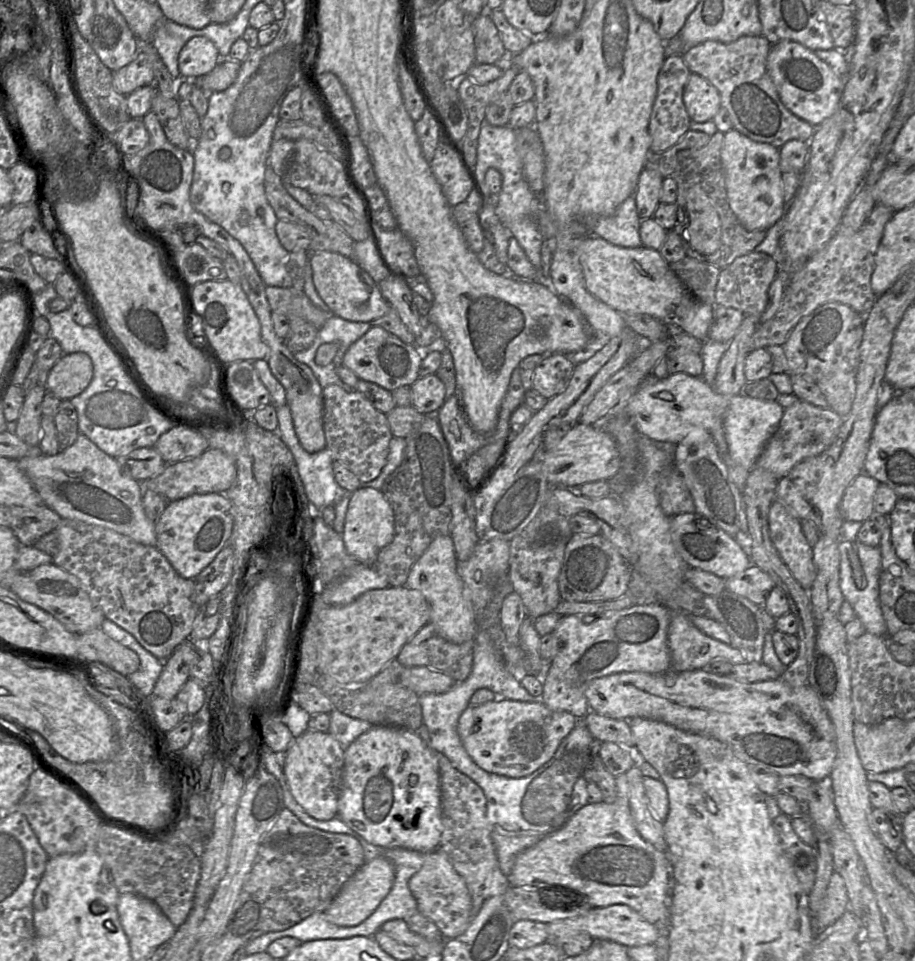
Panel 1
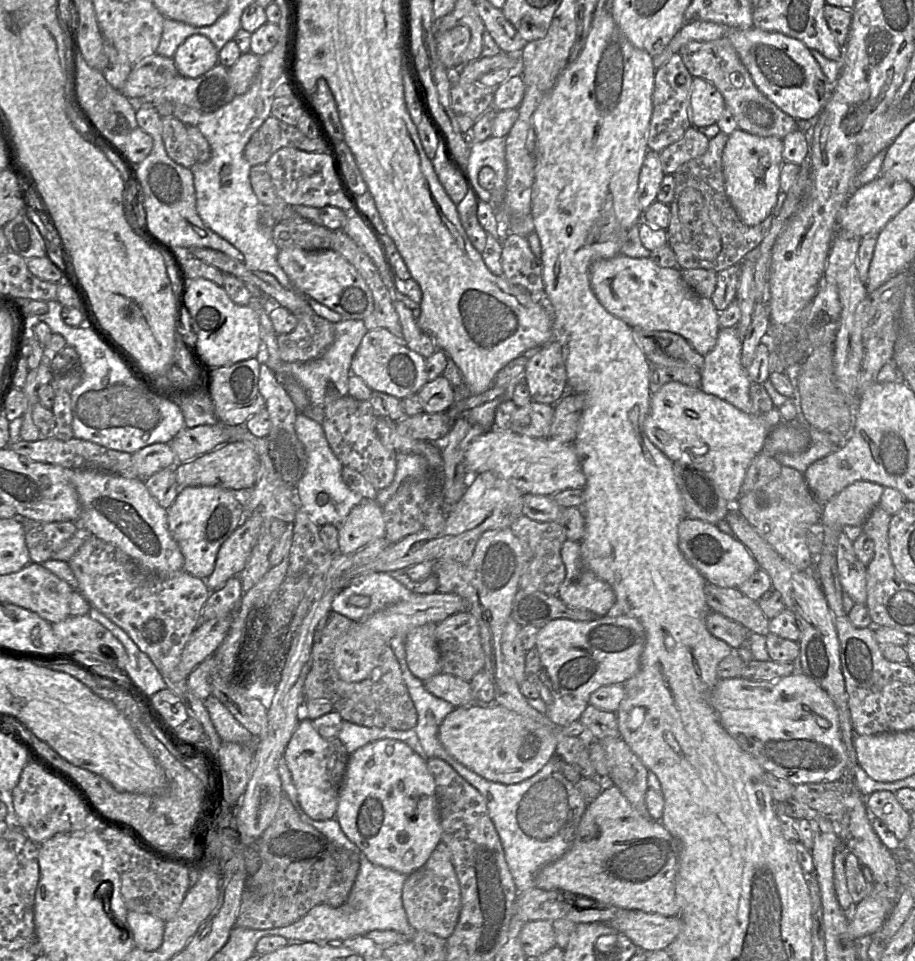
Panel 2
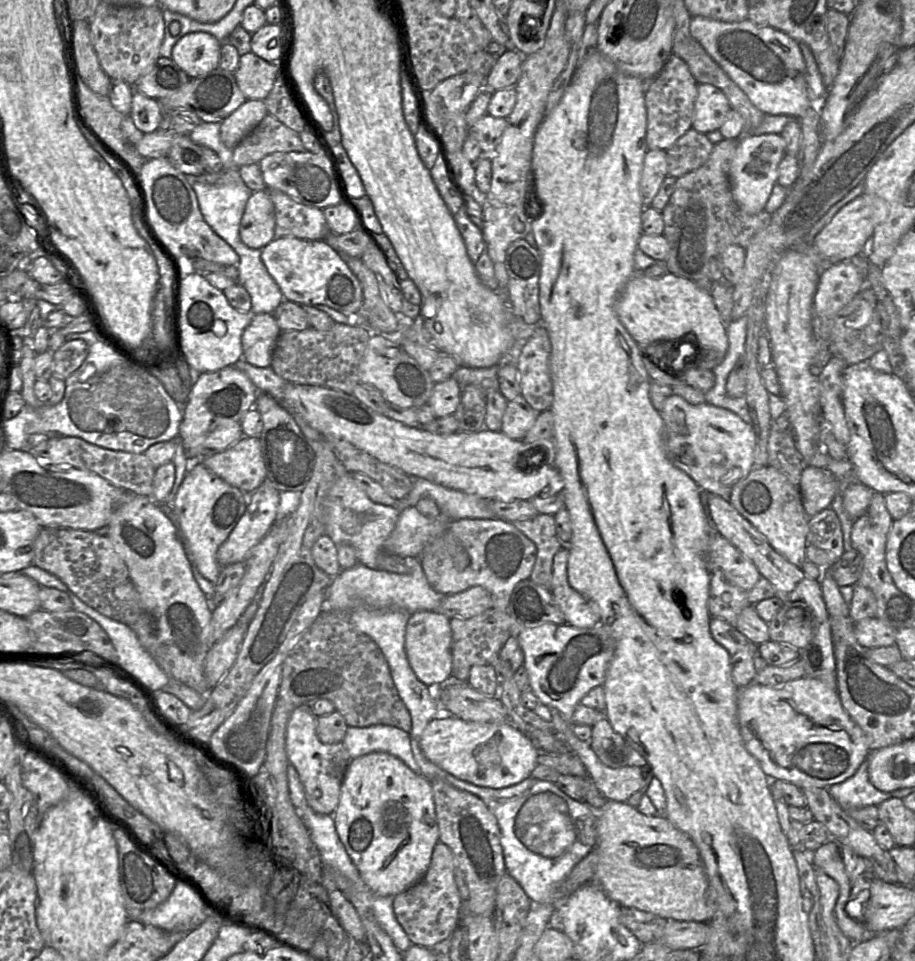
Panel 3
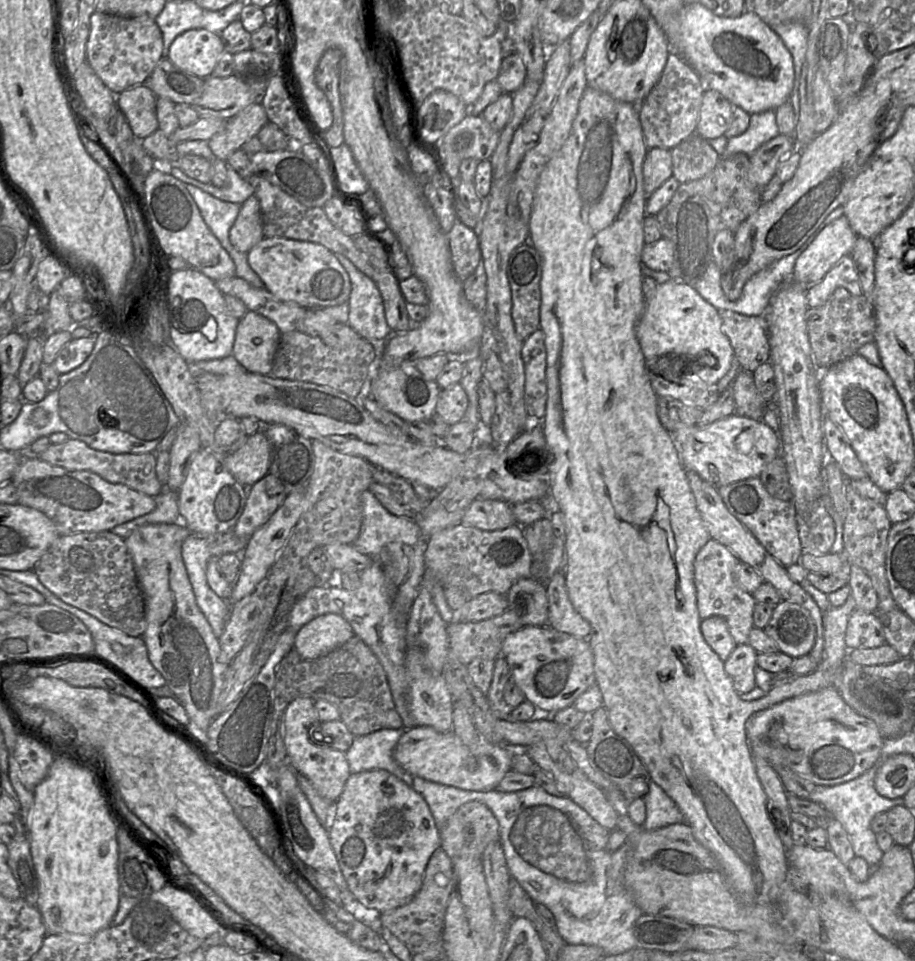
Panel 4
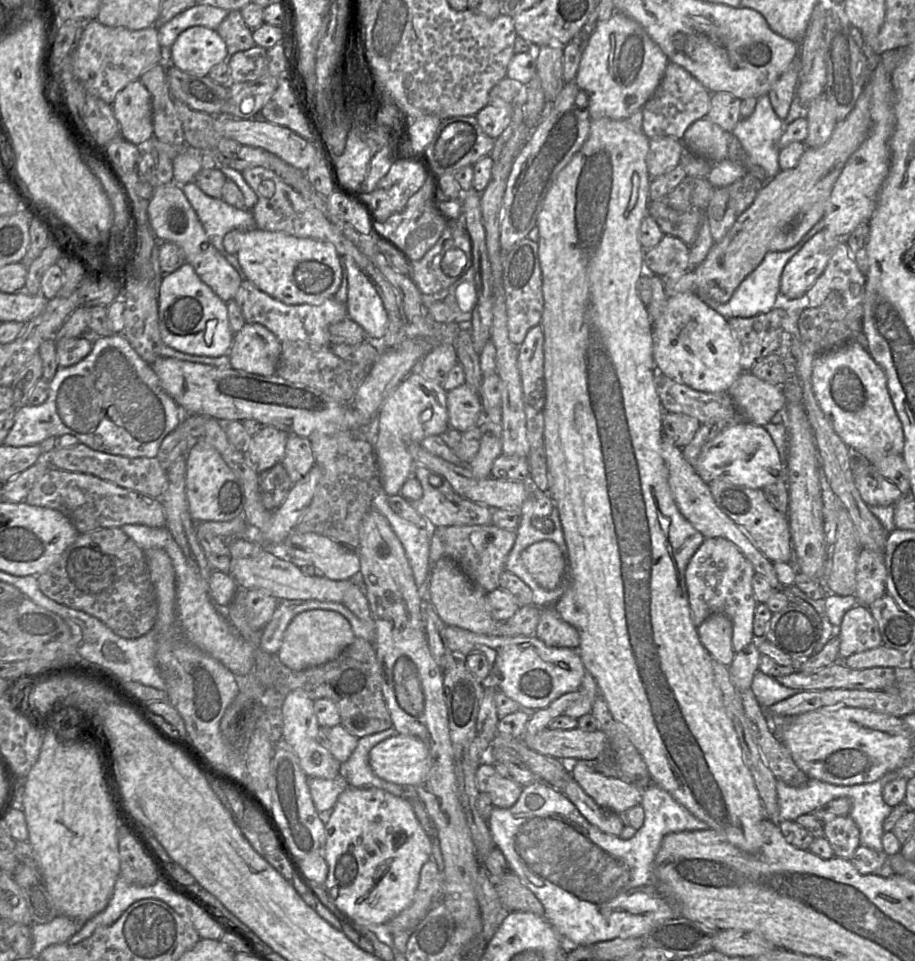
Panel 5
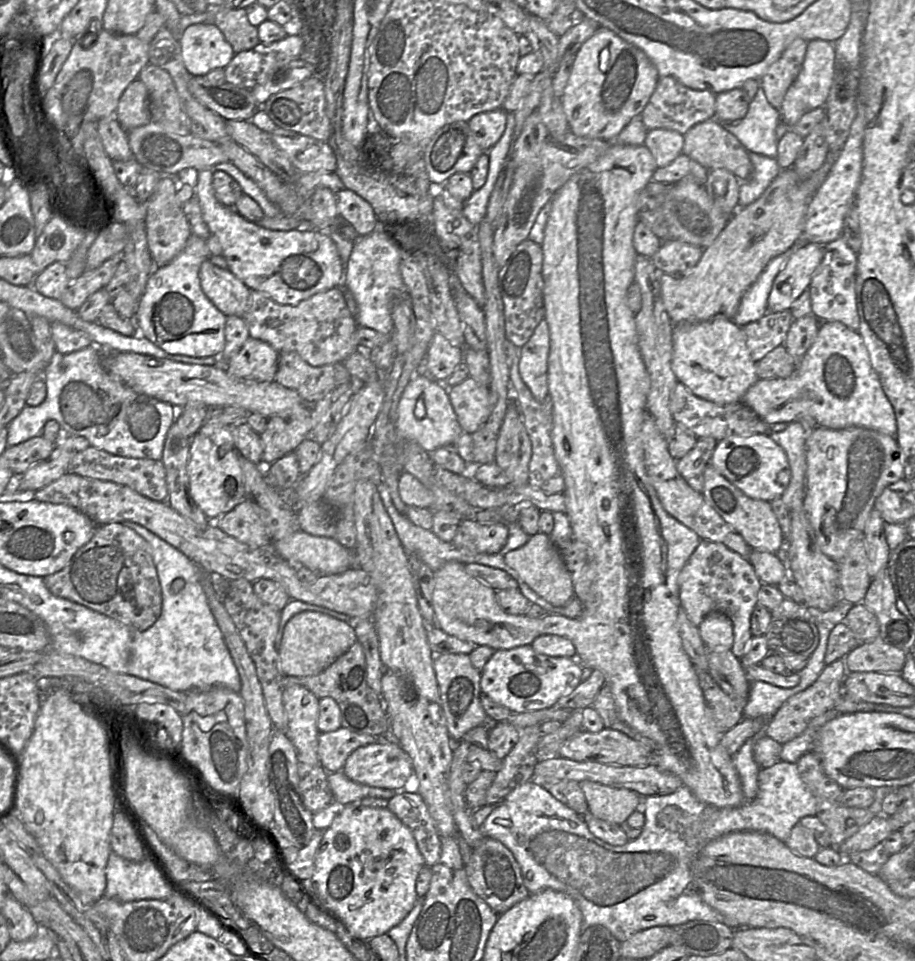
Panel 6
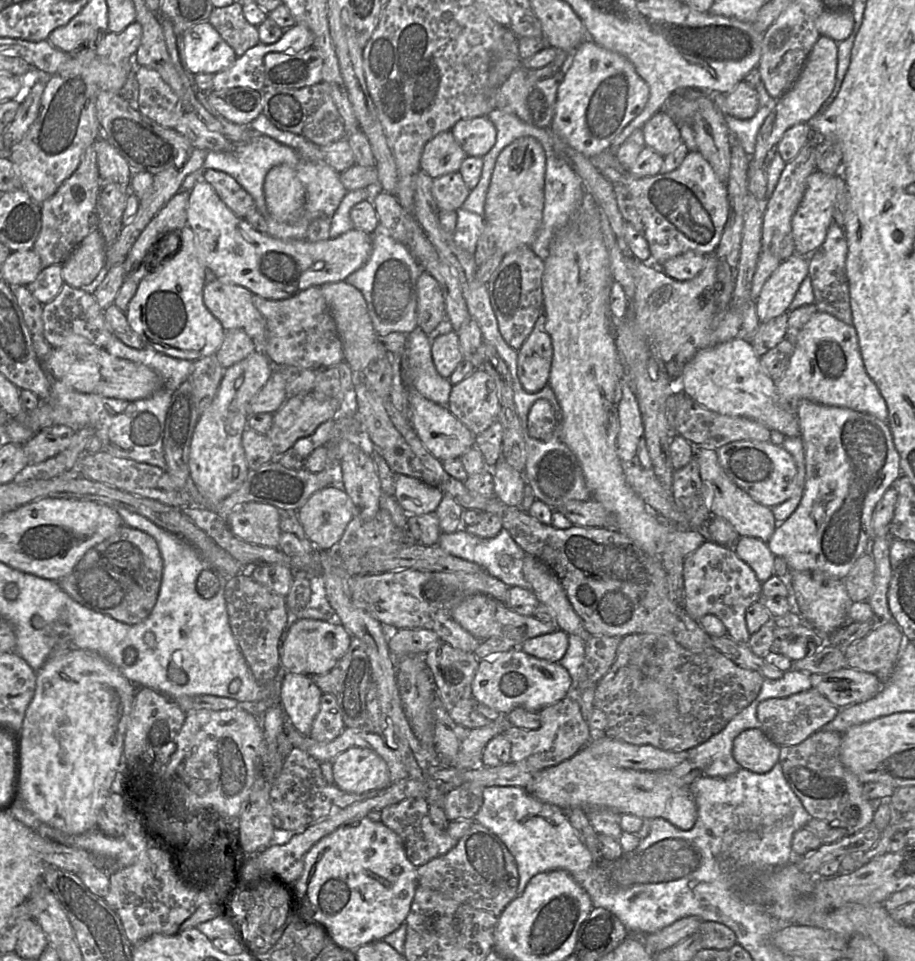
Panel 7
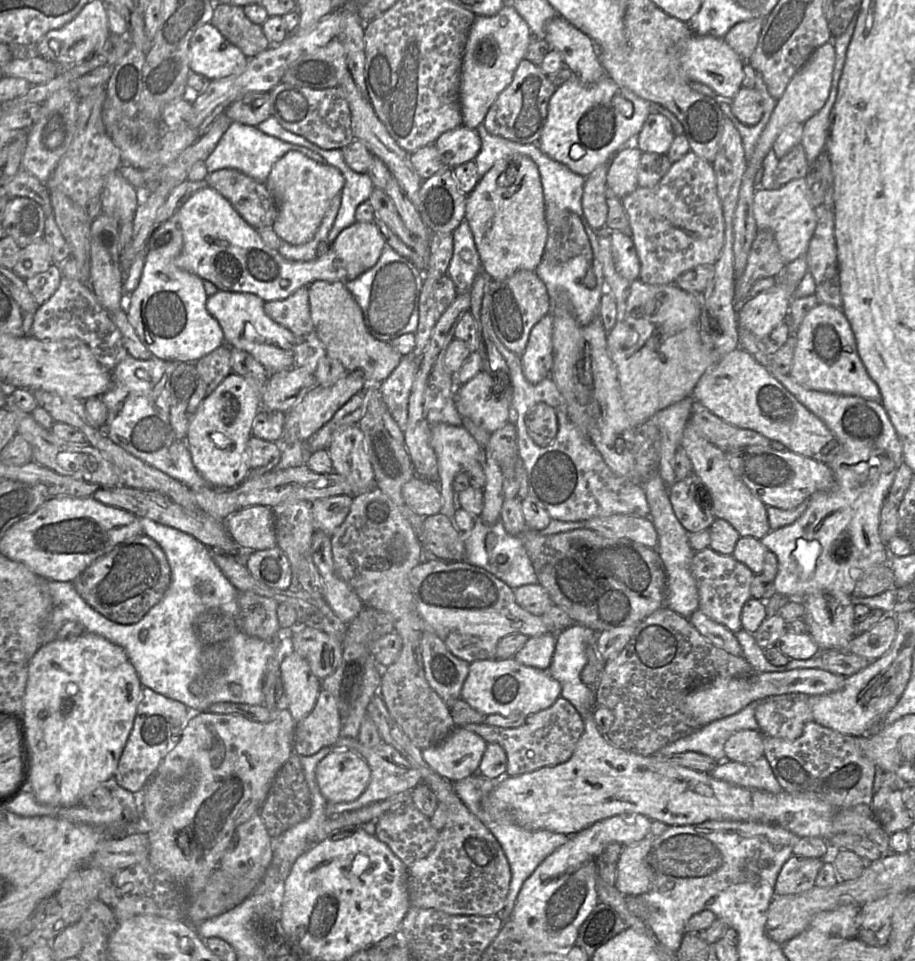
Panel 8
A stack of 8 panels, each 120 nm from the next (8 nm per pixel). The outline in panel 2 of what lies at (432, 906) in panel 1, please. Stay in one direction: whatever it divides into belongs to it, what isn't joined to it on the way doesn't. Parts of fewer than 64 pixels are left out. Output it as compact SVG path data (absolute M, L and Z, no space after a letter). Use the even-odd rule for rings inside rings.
M443 841L437 844L426 863L407 877L402 903L414 931L426 931L443 939L454 931L461 910L461 889L450 850Z

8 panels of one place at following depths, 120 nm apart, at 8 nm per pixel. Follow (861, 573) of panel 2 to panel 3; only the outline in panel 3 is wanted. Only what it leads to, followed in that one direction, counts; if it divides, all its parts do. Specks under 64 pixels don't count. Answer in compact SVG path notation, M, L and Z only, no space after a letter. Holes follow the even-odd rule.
M826 508L810 518L808 544L833 554L837 559L844 554L842 526L838 516L831 508Z

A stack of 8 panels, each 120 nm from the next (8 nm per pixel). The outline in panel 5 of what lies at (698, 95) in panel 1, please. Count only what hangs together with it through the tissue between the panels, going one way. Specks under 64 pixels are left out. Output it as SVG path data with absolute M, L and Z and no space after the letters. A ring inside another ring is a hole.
M729 92L711 93L710 109L705 118L731 133L738 121L741 100Z

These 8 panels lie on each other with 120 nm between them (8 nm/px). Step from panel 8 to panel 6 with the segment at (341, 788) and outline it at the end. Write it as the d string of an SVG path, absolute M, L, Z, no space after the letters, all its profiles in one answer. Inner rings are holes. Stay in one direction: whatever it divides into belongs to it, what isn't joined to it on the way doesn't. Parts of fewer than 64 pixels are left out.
M379 740L354 750L342 771L360 784L401 789L414 768L411 757L398 742Z

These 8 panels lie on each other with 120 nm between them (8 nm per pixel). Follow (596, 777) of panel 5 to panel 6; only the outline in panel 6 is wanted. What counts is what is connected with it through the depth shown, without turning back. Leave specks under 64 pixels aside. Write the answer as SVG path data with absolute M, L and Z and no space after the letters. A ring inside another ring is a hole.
M583 780L579 784L588 811L598 819L620 825L635 810L641 808L642 797L632 790L605 786L589 780Z

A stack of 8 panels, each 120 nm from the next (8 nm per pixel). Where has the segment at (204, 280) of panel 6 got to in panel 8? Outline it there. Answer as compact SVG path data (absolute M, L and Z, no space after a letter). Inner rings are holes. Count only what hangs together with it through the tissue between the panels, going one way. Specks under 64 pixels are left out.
M218 290L207 298L206 309L221 326L225 344L248 352L269 374L273 374L294 366L294 336L265 314L264 303L252 293Z

